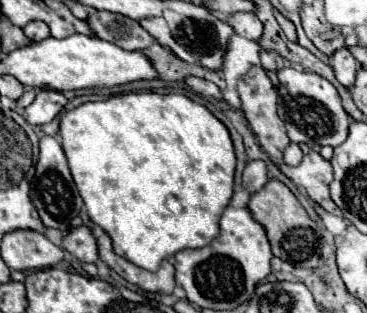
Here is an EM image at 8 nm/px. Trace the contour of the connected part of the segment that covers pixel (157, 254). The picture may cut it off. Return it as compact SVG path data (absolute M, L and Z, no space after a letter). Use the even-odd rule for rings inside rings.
M134 92L112 96L68 110L60 118L60 136L88 216L112 238L118 256L156 272L164 258L180 250L202 248L218 236L218 220L232 198L236 156L226 126L202 104L182 94Z

